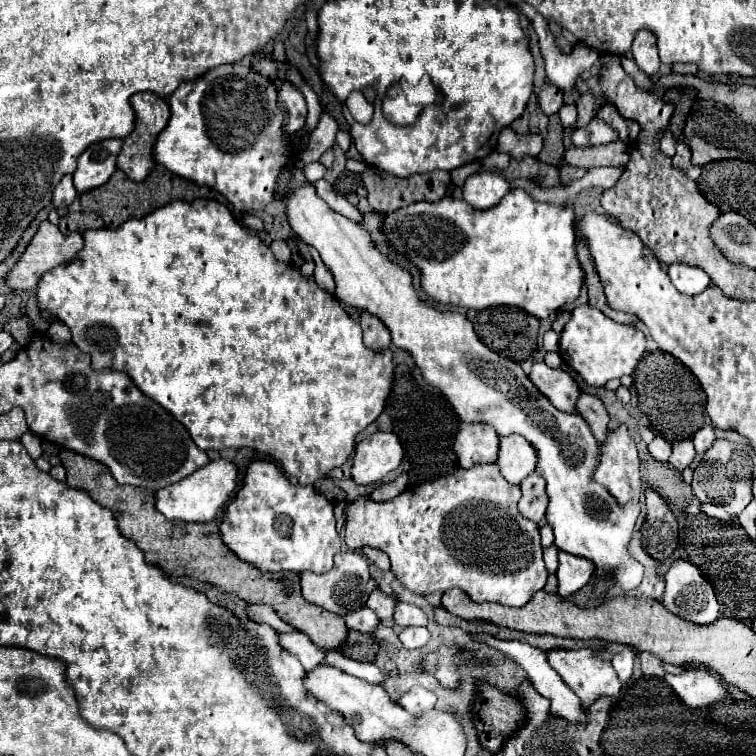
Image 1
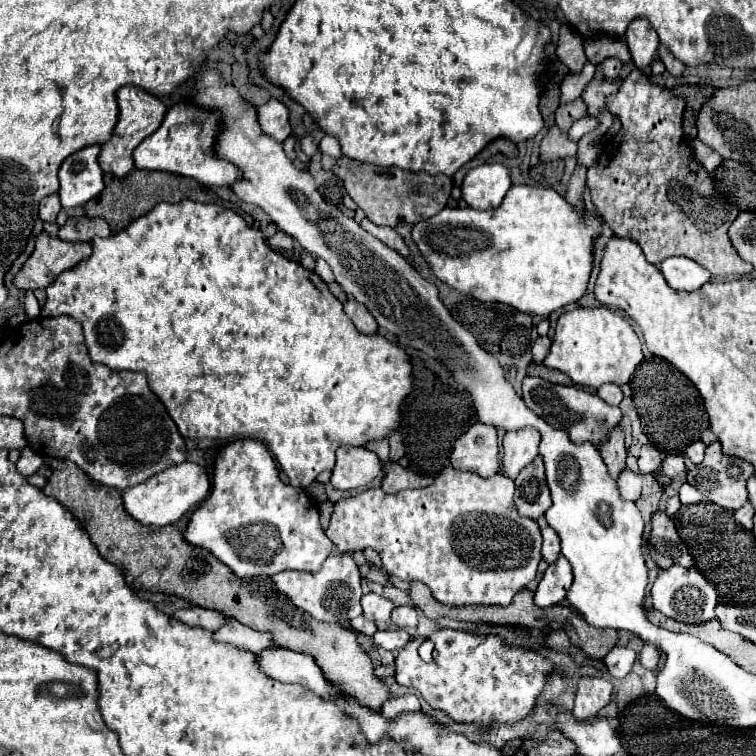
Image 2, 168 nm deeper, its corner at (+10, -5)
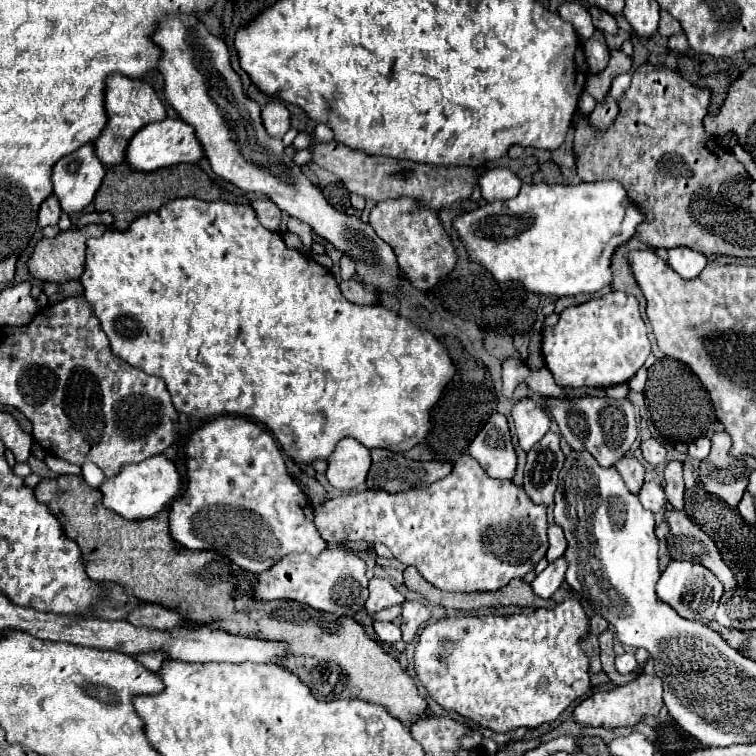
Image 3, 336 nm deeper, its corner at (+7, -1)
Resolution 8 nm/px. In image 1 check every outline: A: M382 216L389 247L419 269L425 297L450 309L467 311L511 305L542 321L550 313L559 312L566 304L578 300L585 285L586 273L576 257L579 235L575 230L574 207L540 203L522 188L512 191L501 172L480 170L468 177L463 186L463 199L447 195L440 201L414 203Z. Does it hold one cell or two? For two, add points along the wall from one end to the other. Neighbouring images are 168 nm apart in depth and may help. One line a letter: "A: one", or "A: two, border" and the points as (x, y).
A: two, border (511, 190), (496, 204), (484, 209), (475, 208), (462, 199)

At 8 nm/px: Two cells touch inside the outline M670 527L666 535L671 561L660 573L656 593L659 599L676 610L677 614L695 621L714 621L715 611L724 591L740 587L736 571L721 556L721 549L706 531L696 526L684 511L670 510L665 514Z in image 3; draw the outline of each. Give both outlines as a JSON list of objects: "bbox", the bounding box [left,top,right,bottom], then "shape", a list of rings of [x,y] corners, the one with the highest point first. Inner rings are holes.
[{"bbox":[665,511,740,591],"shape":[[[667,511],[665,519],[670,527],[666,543],[672,560],[706,566],[723,583],[724,591],[740,587],[736,571],[731,570],[721,556],[721,549],[704,529],[696,526],[684,511]]]},{"bbox":[656,561,724,621],"shape":[[[689,561],[669,562],[666,570],[660,573],[656,593],[659,599],[676,610],[677,614],[695,621],[714,621],[715,611],[724,592],[723,583],[706,566]]]}]

